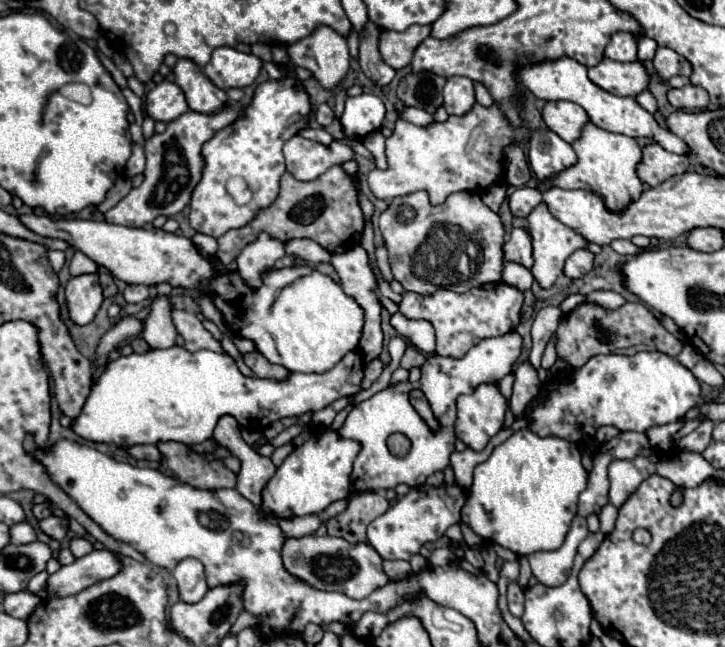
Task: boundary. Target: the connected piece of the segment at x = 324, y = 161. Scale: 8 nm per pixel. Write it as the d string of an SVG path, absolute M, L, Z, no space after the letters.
M293 136L291 140L285 142L283 154L289 174L293 174L297 180L315 180L329 166L353 160L355 150L343 142L323 146L319 142L305 140L303 136Z

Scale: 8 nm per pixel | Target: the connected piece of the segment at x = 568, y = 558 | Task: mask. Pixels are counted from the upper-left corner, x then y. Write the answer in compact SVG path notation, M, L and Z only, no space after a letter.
M575 516L571 530L565 538L565 544L555 552L535 552L529 556L529 564L533 570L533 576L543 586L561 586L571 574L573 558L577 552L577 546L581 540L585 540L589 534L587 522L583 516Z

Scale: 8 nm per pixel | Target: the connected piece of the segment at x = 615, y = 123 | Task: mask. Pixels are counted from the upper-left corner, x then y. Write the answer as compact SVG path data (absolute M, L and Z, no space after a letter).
M559 58L559 60L553 60L553 62L527 66L527 68L519 70L519 80L523 82L523 86L529 92L533 92L535 98L541 98L541 100L571 100L571 102L583 106L589 120L595 126L599 126L607 132L617 132L617 134L625 134L625 136L631 136L631 138L645 136L645 138L655 140L657 144L661 144L669 152L677 152L677 154L687 152L687 146L675 134L661 128L655 122L655 118L635 102L635 98L615 96L615 94L609 94L603 88L591 84L591 80L587 78L587 68L581 66L579 62L571 60L571 58Z

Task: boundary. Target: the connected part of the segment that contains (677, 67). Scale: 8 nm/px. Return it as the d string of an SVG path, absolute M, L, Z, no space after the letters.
M657 48L655 58L653 58L653 66L657 76L667 82L673 76L689 76L691 74L691 64L687 64L687 60L683 60L683 56L679 56L675 50L671 48Z

